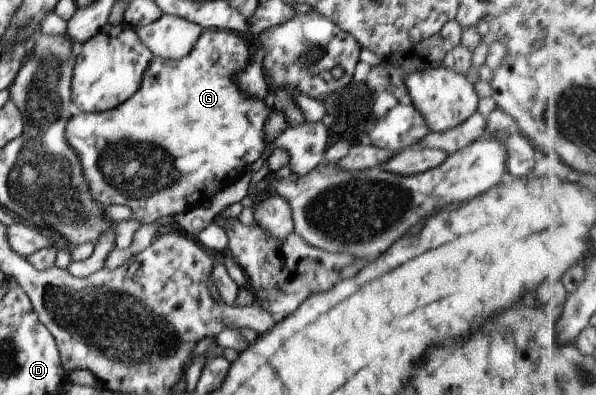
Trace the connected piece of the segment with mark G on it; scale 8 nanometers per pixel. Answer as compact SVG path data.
M204 29L191 53L180 60L168 60L154 56L144 73L141 87L137 90L137 93L134 93L119 107L106 112L81 113L80 115L70 116L64 133L65 143L75 150L80 157L82 169L85 169L83 173L89 187L91 187L92 196L104 206L128 205L133 209L134 216L132 218L139 219L142 225L145 225L157 221L160 217L176 216L200 206L202 202L210 201L218 191L226 188L227 185L241 179L247 168L250 168L259 157L265 157L272 149L271 143L266 140L264 125L274 108L268 105L263 98L248 98L234 82L234 74L244 70L250 64L252 55L253 52L247 37L222 29Z

